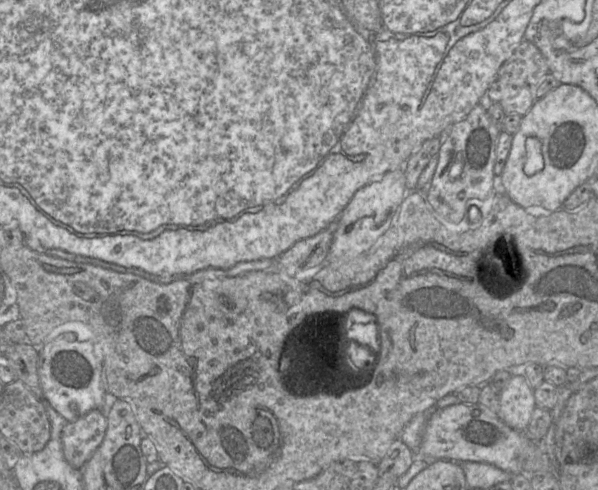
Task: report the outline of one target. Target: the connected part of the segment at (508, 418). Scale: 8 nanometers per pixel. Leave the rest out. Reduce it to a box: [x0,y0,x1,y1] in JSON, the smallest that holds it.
[498,375,536,432]

